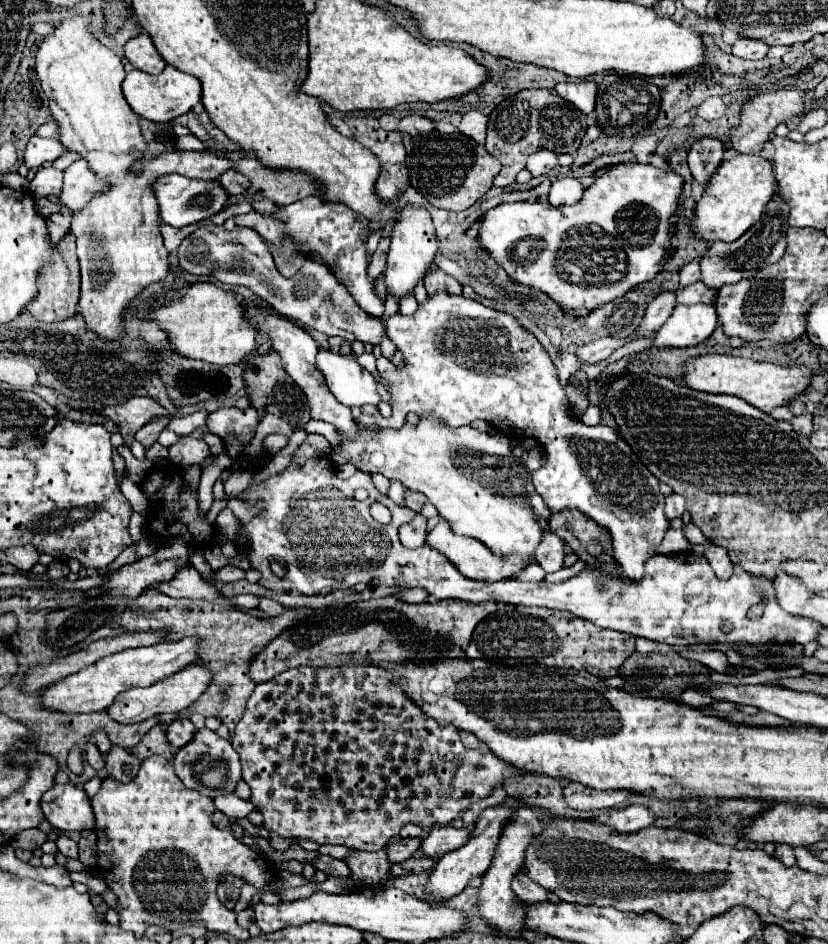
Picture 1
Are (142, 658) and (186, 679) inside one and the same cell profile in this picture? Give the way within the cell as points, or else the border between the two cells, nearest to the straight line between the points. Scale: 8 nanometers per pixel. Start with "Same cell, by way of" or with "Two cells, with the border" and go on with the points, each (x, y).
Two cells, with the border (123, 693), (133, 688), (149, 687), (158, 681), (162, 681), (162, 679), (175, 675), (178, 671), (182, 671), (188, 665), (193, 665), (196, 662)

